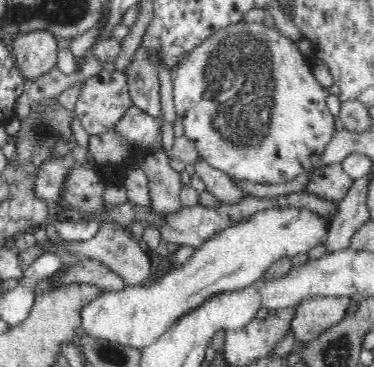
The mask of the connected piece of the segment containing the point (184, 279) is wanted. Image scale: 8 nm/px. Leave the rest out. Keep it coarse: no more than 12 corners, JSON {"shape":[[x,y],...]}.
{"shape":[[304,208],[217,232],[153,284],[101,292],[82,333],[142,350],[210,296],[328,236]]}

